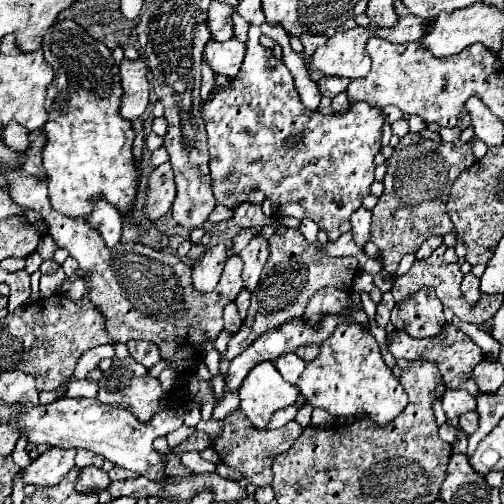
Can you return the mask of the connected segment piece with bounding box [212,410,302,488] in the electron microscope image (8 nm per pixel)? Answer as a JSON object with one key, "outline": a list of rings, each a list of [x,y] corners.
{"outline":[[[238,410],[224,420],[224,430],[212,442],[212,448],[218,454],[222,464],[238,470],[252,486],[260,488],[260,486],[268,486],[272,482],[272,470],[270,470],[270,464],[274,460],[272,456],[286,452],[298,440],[300,434],[302,434],[302,426],[296,420],[288,422],[286,426],[282,426],[278,430],[259,430],[255,429],[248,418]]]}

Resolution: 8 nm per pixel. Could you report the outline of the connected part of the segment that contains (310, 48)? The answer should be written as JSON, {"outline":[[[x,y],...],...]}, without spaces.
{"outline":[[[304,34],[304,36],[300,36],[300,42],[304,44],[304,56],[314,52],[314,48],[322,46],[326,40],[328,40],[326,34]]]}

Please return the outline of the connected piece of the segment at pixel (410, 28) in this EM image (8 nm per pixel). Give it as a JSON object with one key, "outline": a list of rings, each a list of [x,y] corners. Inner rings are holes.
{"outline":[[[406,16],[406,18],[400,18],[398,24],[392,26],[392,28],[382,28],[382,26],[370,24],[368,30],[376,38],[390,40],[392,44],[402,44],[402,42],[416,42],[422,36],[422,32],[424,32],[424,24],[426,22],[422,18]]]}

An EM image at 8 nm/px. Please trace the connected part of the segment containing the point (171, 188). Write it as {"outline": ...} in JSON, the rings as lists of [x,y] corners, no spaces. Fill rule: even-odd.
{"outline":[[[162,164],[152,170],[148,178],[148,190],[146,190],[146,200],[144,200],[144,214],[146,218],[156,224],[172,206],[172,200],[176,196],[176,186],[174,186],[174,174],[170,164]]]}

